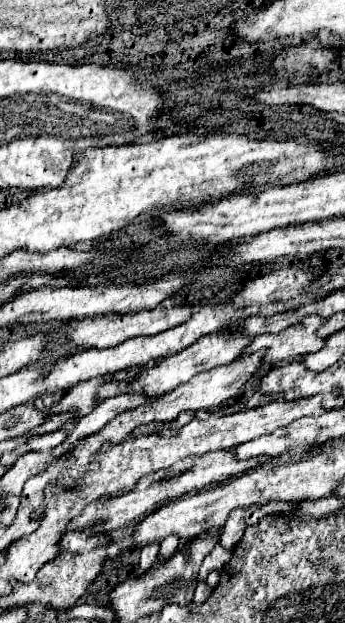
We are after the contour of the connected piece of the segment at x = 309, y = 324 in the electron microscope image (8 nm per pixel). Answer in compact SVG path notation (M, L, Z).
M310 315L302 323L290 327L286 331L280 331L276 335L258 335L252 339L252 343L248 347L244 347L240 357L246 357L254 351L264 351L262 361L260 361L262 367L296 361L322 347L324 339L316 337L316 329L322 323L324 323L324 319L318 319L318 315Z

